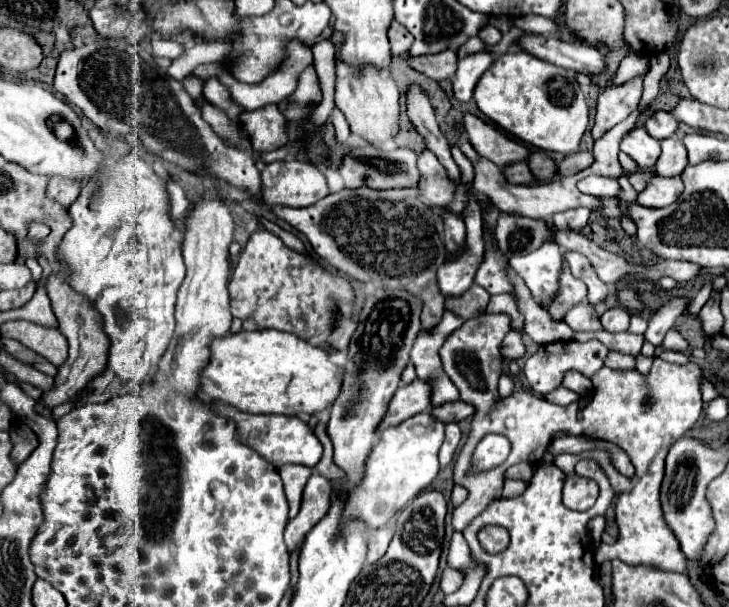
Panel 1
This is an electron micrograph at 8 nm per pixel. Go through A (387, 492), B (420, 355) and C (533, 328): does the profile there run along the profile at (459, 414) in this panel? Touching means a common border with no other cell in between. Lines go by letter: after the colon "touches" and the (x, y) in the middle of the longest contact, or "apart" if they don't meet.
A: touches (436, 417)
B: touches (446, 403)
C: apart

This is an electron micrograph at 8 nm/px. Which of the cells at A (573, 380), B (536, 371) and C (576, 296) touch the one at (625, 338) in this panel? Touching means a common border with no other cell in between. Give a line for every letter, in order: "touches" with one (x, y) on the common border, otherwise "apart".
A: apart
B: touches (593, 339)
C: apart

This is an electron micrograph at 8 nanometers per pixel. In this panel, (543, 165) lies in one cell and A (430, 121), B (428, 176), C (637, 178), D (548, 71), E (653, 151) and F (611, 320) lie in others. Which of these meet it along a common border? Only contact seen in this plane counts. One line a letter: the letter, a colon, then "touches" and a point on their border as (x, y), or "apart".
A: apart
B: apart
C: apart
D: touches (542, 150)
E: apart
F: apart

